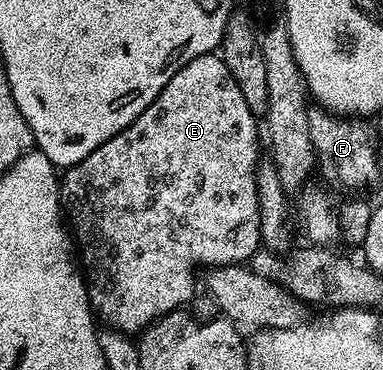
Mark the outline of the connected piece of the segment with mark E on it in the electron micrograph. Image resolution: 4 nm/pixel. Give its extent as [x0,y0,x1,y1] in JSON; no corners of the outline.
[60,52,261,336]

